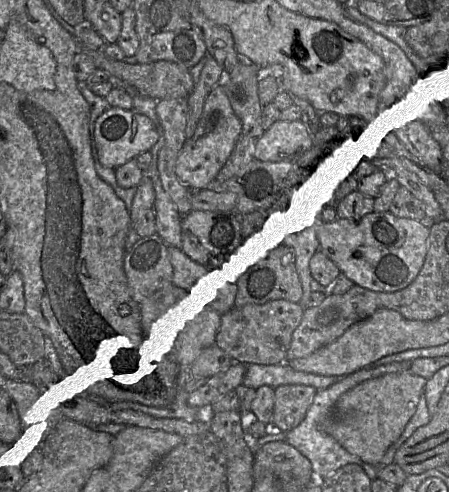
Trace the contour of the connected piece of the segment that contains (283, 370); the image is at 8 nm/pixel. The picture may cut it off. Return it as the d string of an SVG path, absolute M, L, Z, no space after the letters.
M287 363L276 365L248 364L246 365L243 384L255 390L261 386L275 389L282 385L306 385L319 391L329 388L342 378L296 371Z

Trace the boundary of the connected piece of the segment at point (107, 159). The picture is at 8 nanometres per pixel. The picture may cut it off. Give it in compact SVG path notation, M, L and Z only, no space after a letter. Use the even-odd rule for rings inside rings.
M110 107L96 120L94 140L100 163L107 168L119 166L136 159L143 152L150 151L157 143L159 134L152 120L133 109Z

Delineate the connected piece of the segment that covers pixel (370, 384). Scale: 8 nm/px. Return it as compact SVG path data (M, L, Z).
M410 372L390 373L364 381L336 400L332 409L320 422L319 430L334 438L344 449L365 463L380 465L388 448L399 439L414 415L426 382L427 379Z

